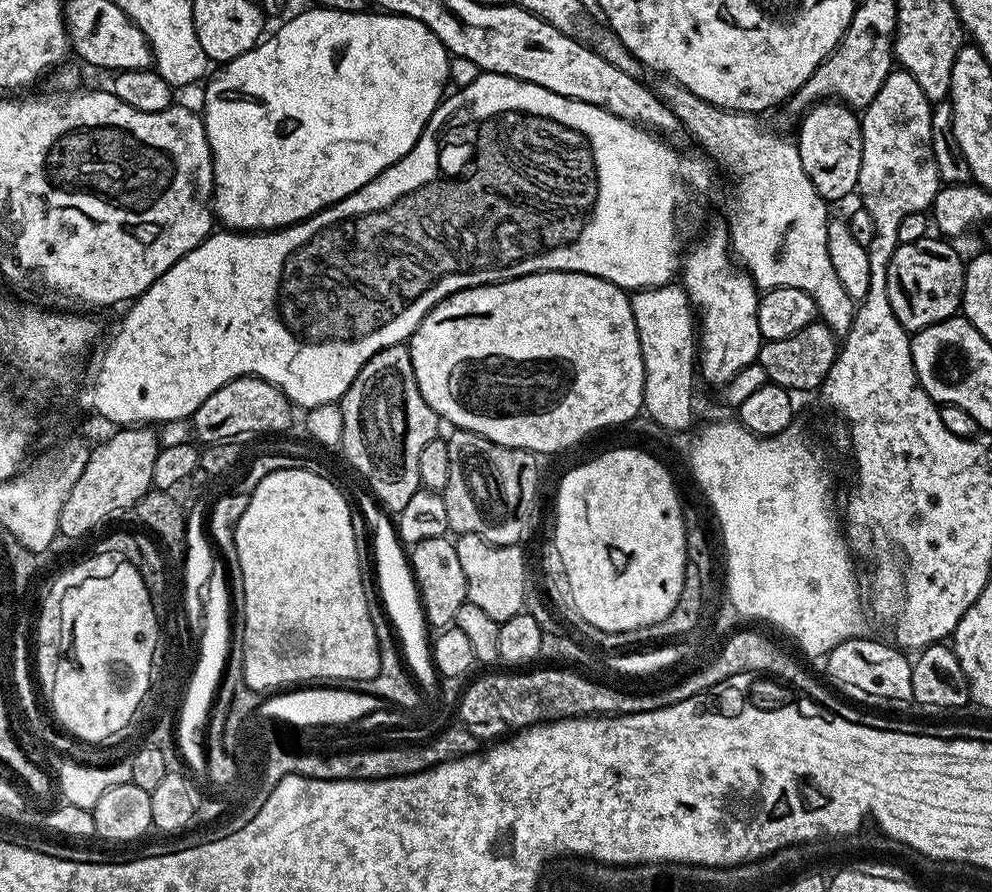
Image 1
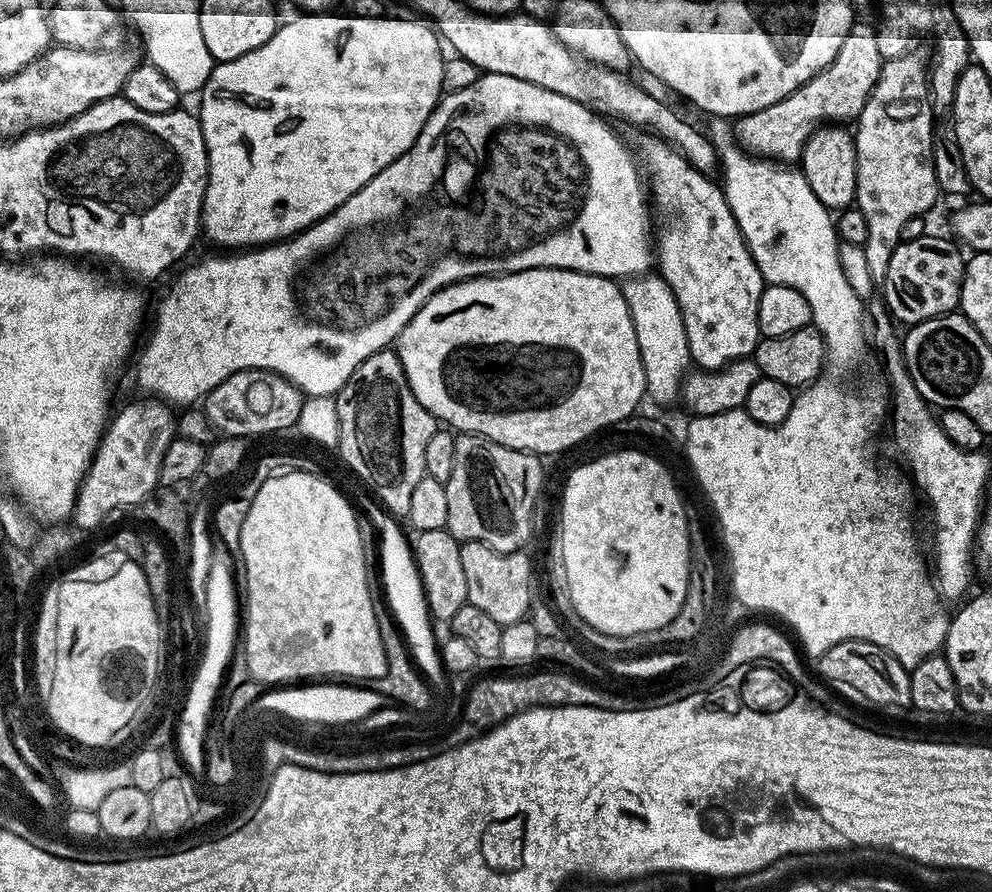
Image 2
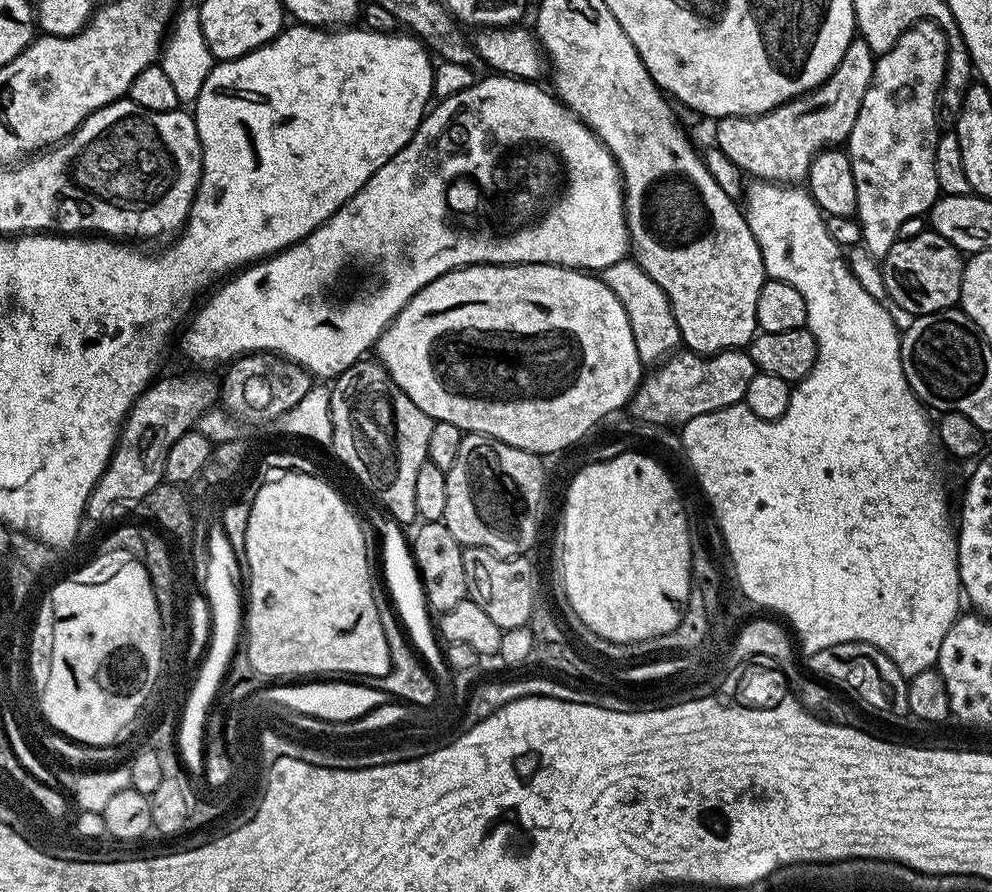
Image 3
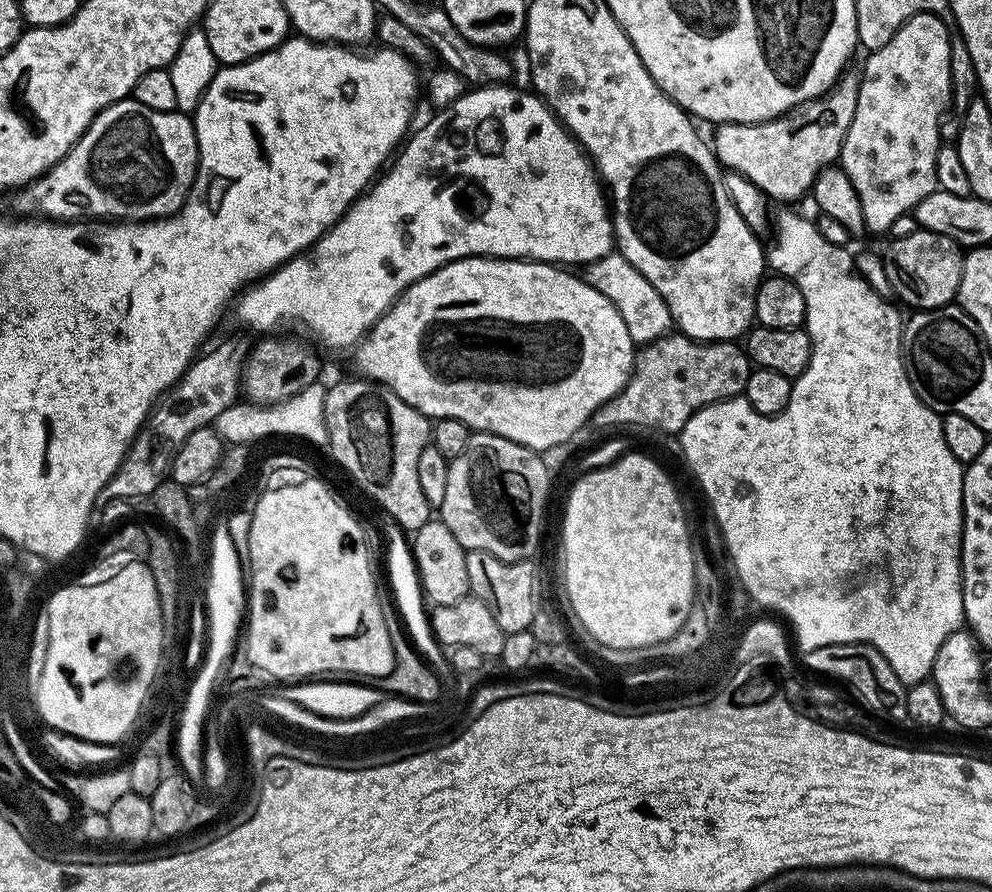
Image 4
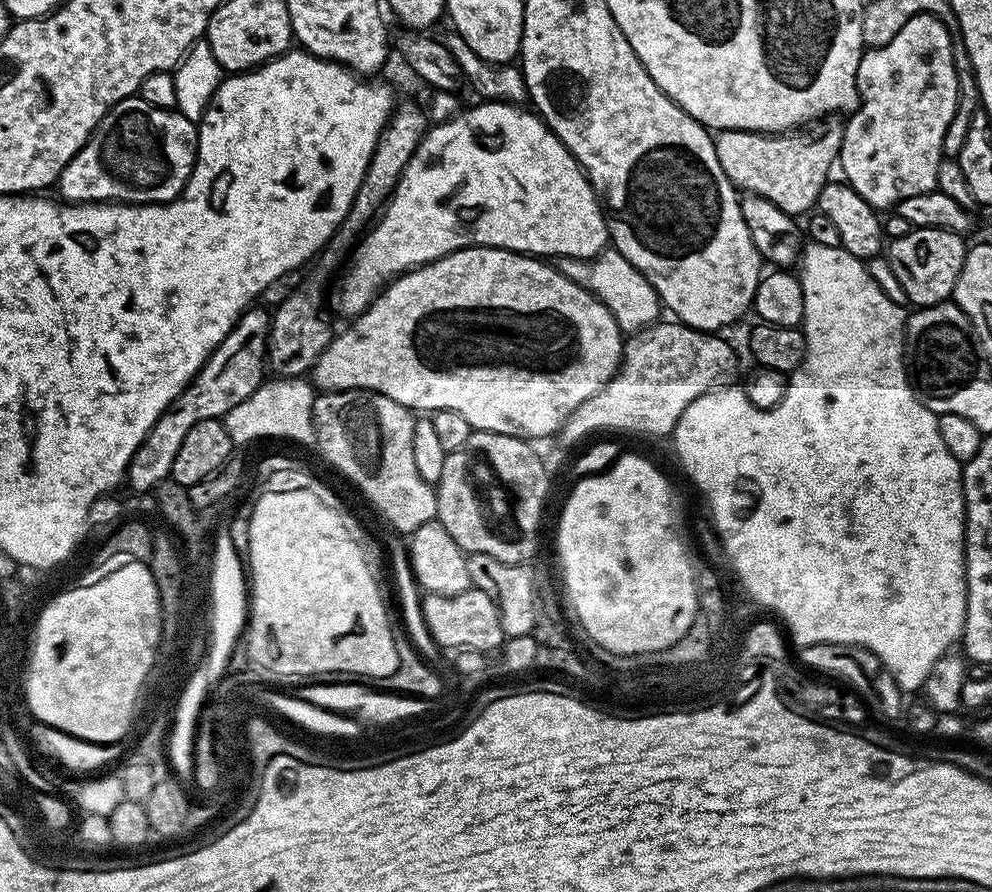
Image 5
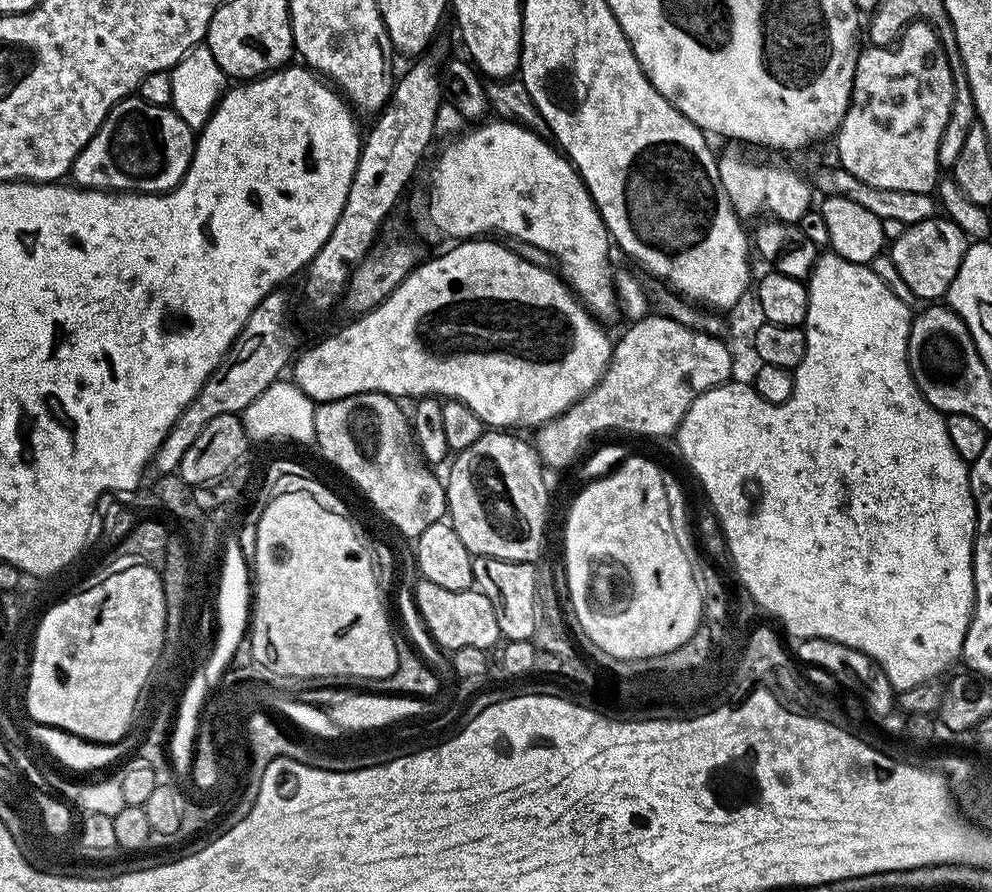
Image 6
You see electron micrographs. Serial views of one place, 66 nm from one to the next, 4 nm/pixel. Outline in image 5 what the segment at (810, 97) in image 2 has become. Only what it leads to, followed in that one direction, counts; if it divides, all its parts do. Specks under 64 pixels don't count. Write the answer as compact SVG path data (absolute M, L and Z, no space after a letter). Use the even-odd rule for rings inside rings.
M833 114L779 134L721 131L715 137L718 162L741 193L766 198L793 218L803 217L816 208L818 194L829 183L832 168L834 172L844 137L845 121L840 119Z

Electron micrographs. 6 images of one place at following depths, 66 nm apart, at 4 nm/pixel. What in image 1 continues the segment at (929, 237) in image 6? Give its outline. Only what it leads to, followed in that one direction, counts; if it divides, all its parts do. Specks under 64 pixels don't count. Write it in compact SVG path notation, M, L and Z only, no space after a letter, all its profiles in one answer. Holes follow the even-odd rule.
M925 238L900 244L894 250L888 267L888 297L890 306L909 334L934 326L961 311L964 299L965 261L944 238Z

